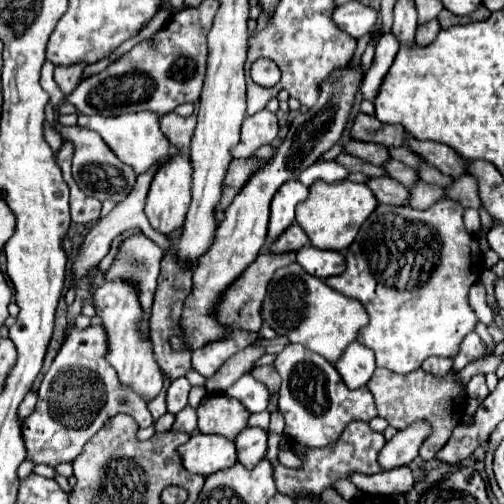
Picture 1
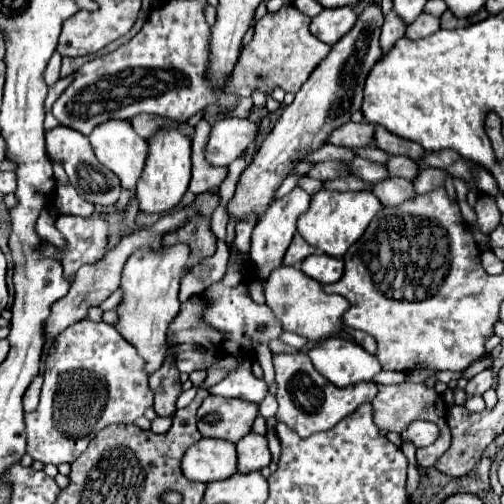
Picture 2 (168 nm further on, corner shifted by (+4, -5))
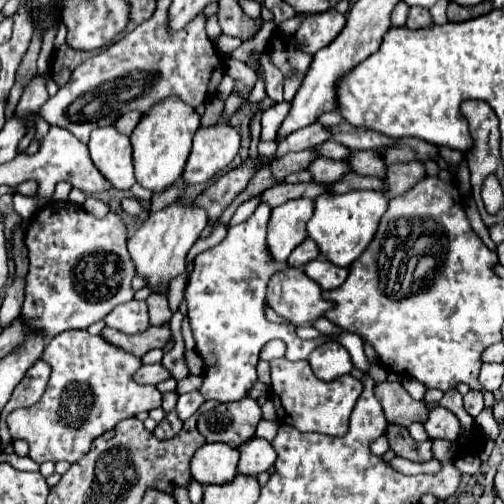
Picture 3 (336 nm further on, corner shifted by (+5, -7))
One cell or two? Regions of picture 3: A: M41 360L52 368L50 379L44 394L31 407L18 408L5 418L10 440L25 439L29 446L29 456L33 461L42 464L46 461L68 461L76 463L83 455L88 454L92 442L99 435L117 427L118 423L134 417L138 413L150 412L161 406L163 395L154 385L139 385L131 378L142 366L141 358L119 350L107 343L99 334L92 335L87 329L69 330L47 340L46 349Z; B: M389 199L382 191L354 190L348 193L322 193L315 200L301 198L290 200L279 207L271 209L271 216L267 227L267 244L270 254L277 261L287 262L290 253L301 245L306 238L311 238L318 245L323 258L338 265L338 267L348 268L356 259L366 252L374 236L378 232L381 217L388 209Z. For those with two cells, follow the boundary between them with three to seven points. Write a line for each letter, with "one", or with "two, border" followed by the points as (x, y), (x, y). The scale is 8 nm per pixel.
A: one
B: two, border (315, 200), (313, 211), (306, 224), (308, 237)

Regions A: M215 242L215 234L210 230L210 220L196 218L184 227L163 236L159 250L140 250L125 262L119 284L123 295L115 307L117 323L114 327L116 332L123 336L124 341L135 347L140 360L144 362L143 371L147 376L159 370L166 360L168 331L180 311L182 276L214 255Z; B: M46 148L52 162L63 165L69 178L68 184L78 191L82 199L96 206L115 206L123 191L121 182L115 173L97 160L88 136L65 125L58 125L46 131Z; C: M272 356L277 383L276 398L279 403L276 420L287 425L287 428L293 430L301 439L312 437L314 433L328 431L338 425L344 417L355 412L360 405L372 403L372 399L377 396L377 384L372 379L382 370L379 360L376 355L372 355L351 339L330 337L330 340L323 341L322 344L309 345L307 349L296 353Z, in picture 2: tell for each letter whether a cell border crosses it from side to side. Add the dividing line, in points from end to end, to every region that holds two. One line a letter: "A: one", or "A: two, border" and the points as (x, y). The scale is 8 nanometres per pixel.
A: two, border (162, 246), (177, 243), (183, 243), (187, 246), (189, 251), (183, 266), (184, 273)
B: one
C: two, border (305, 350), (312, 364), (328, 380), (339, 387), (363, 380), (372, 380)

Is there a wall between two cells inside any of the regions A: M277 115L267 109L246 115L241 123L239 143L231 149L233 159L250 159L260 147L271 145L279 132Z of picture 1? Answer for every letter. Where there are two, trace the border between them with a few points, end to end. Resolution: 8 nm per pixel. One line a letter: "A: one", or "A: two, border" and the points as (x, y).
A: one

